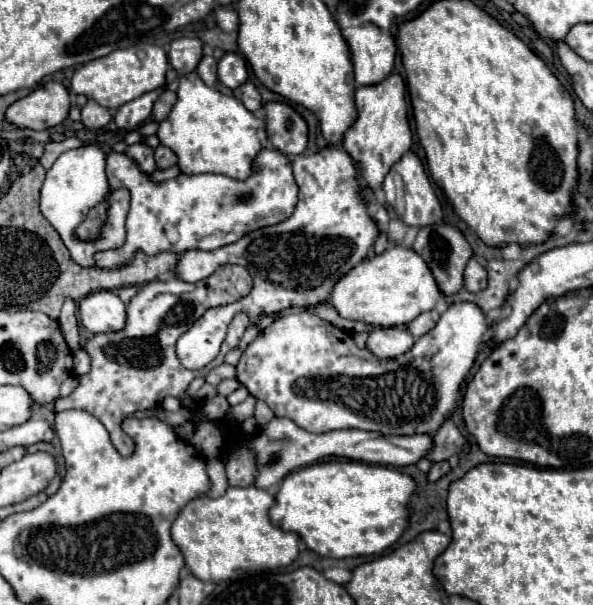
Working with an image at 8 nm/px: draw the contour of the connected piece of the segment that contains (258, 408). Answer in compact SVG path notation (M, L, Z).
M257 401L257 403L255 403L255 419L257 419L257 423L259 423L261 427L267 425L273 417L275 417L273 411L271 411L263 401Z

